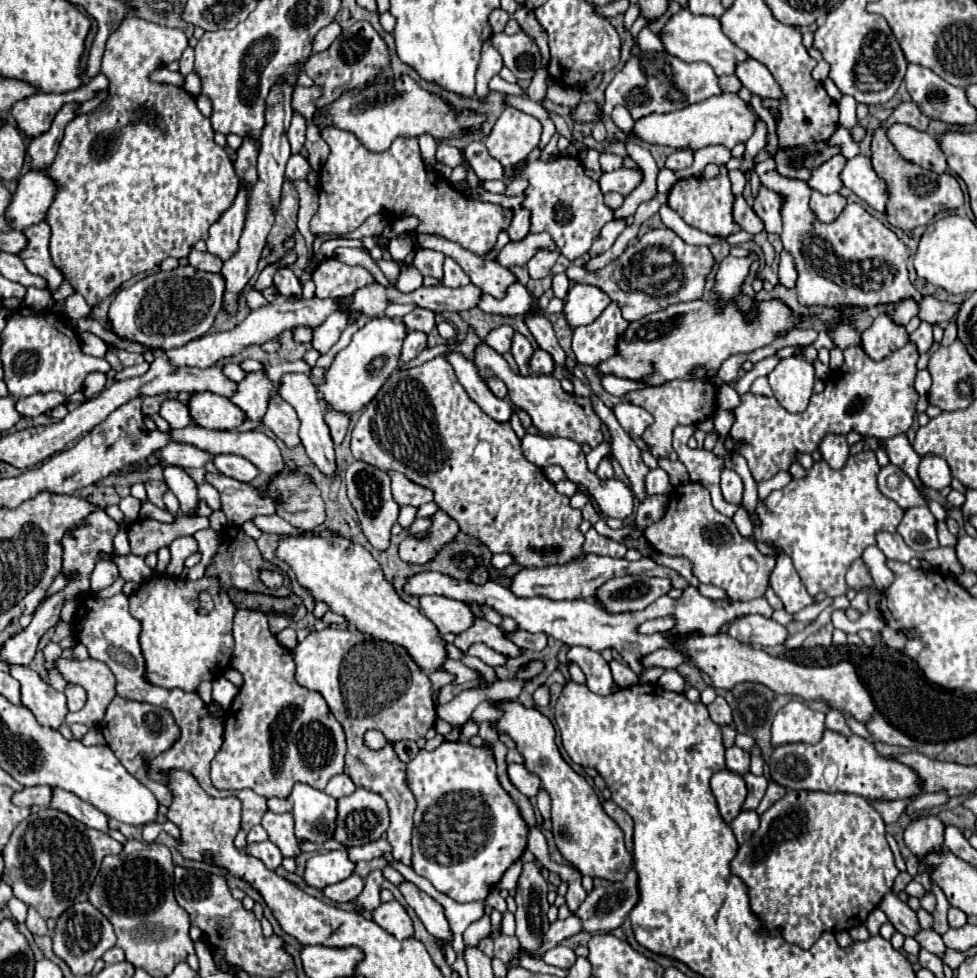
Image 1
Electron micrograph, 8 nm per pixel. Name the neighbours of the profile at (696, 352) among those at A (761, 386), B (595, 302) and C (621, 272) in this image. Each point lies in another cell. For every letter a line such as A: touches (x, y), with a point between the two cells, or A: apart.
A: apart
B: apart
C: touches (663, 308)

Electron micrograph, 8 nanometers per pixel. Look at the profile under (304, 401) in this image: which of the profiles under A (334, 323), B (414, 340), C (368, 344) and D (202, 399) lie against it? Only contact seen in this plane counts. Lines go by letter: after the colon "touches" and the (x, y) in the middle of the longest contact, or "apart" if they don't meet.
A: apart
B: apart
C: touches (320, 396)
D: apart

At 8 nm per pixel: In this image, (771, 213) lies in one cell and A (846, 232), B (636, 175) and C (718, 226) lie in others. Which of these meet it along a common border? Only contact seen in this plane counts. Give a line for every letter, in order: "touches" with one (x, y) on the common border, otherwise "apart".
A: touches (780, 205)
B: apart
C: apart

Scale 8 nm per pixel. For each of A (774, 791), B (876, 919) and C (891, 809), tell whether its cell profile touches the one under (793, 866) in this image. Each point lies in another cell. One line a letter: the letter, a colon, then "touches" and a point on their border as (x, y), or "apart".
A: touches (774, 803)
B: touches (868, 915)
C: touches (878, 812)

